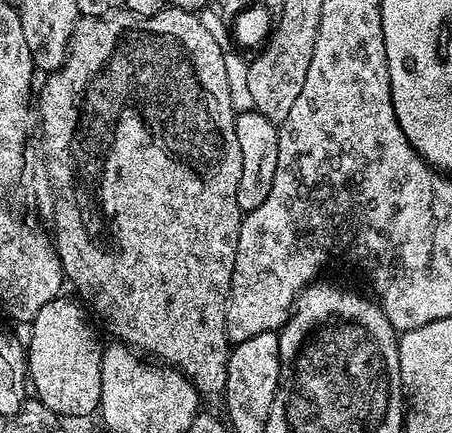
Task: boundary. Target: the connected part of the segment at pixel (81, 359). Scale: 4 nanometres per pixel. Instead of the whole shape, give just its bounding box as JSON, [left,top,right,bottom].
[27,295,103,417]

